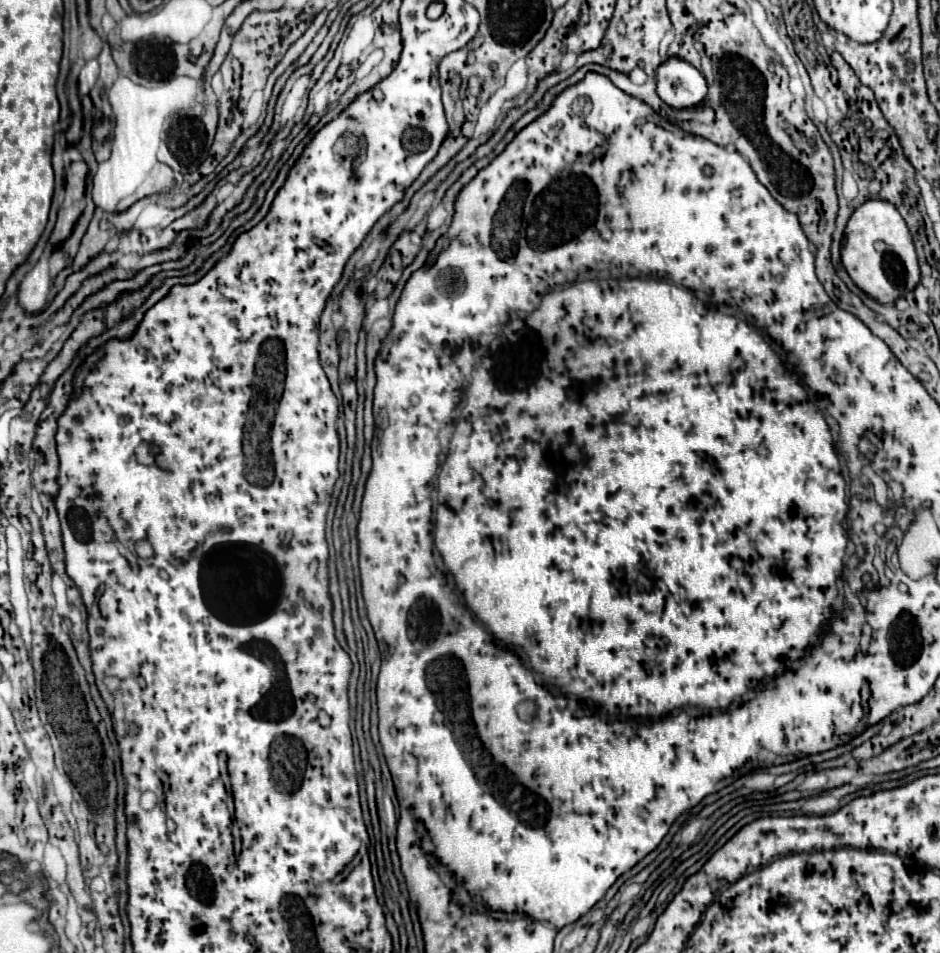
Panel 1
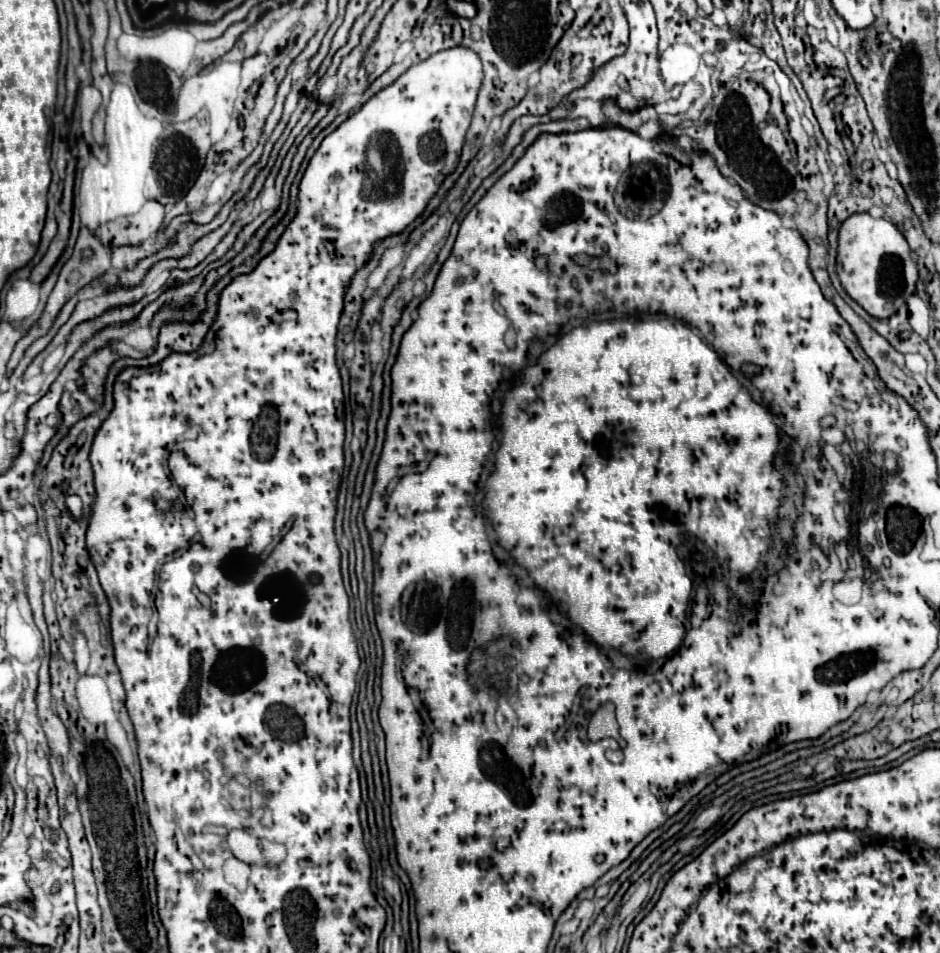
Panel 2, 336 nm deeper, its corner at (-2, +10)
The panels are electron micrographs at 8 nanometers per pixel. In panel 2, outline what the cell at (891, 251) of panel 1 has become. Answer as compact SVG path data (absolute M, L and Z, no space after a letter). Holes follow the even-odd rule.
M852 214L844 220L838 234L838 278L852 300L856 300L870 316L888 320L914 294L918 268L910 256L910 248L902 232L888 218L872 218L870 214Z

